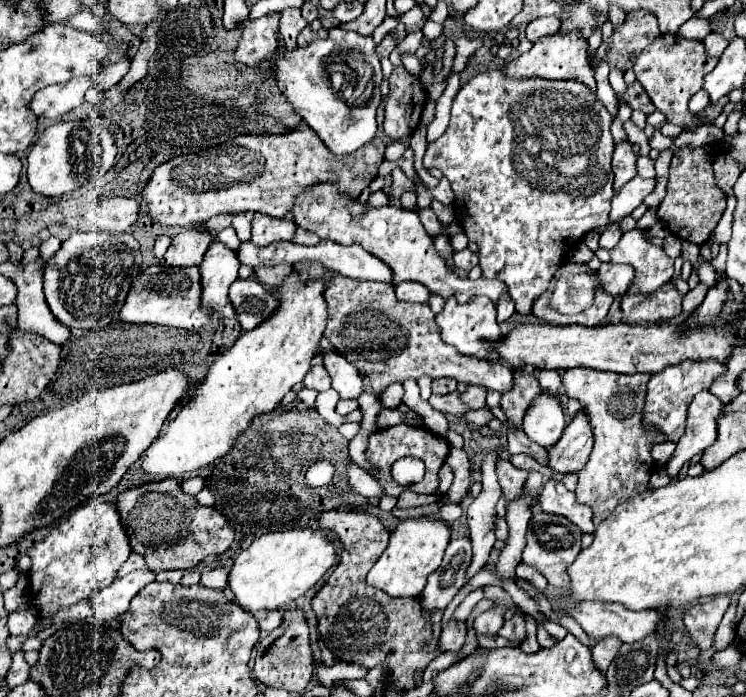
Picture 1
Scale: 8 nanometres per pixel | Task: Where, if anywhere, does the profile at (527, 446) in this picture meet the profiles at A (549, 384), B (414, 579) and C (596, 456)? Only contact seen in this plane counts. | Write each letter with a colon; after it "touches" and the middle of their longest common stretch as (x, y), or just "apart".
A: apart
B: apart
C: apart

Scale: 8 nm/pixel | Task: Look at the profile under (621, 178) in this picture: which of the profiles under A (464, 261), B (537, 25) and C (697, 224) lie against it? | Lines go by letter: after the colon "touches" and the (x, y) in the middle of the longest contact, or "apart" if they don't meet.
A: apart
B: apart
C: apart

